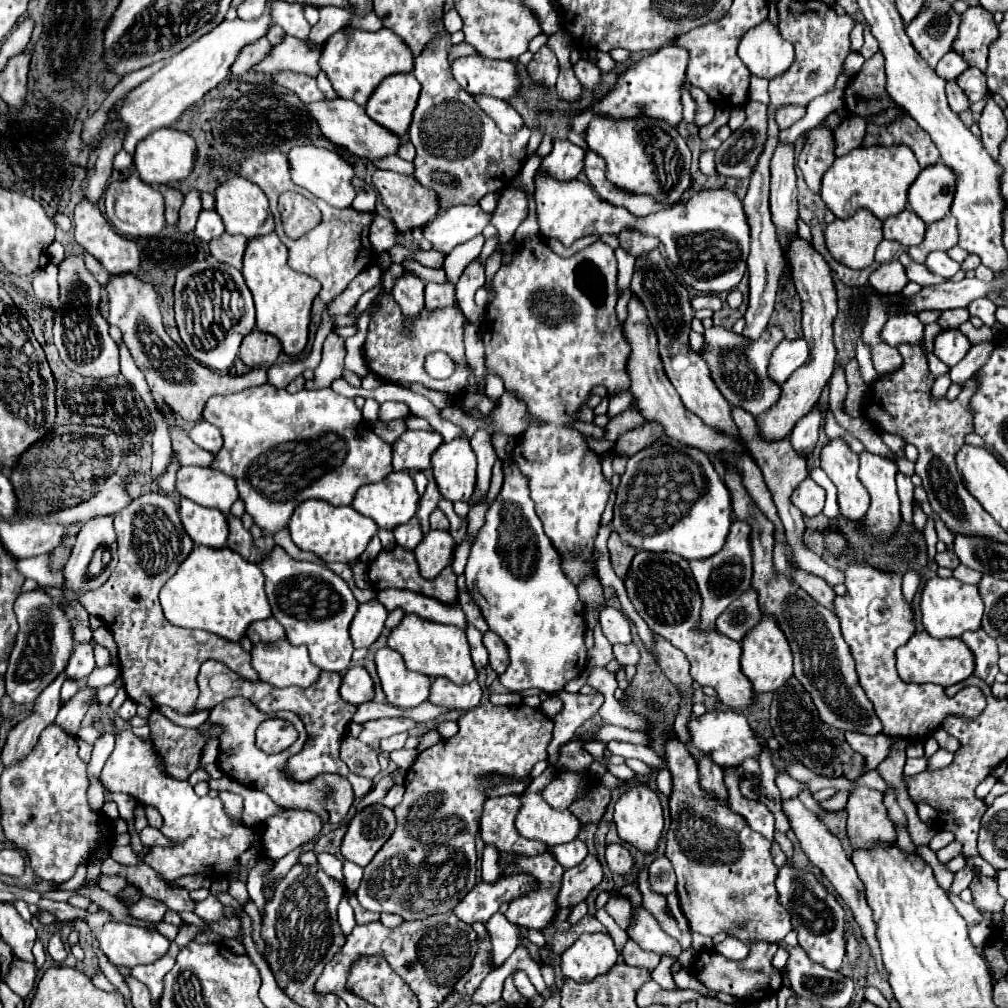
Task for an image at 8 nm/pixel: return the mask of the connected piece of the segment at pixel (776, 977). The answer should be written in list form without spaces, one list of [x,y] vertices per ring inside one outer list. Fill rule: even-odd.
[[[753,942],[749,944],[749,954],[743,960],[727,960],[717,950],[701,950],[697,954],[697,962],[693,966],[693,976],[707,986],[709,990],[721,990],[725,994],[731,994],[737,1000],[745,1002],[759,1002],[769,994],[775,994],[781,988],[781,974],[777,968],[773,968],[771,960],[777,952],[777,944],[769,942]]]

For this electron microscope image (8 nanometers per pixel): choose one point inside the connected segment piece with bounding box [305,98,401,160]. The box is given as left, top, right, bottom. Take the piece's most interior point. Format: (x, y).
(343, 122)

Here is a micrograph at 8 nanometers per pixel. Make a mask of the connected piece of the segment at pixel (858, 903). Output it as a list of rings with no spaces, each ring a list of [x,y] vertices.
[[[791,798],[791,800],[783,800],[783,812],[789,820],[789,826],[791,830],[795,832],[799,844],[801,844],[801,850],[809,856],[811,864],[817,866],[823,876],[833,884],[833,888],[839,892],[839,896],[847,902],[847,906],[851,908],[857,924],[861,926],[861,932],[863,932],[863,938],[869,942],[869,948],[873,952],[873,958],[877,962],[877,970],[881,974],[883,980],[887,980],[887,972],[883,968],[883,962],[881,962],[881,952],[879,952],[879,942],[877,942],[877,936],[875,936],[875,922],[873,922],[873,916],[871,916],[871,908],[867,906],[867,900],[865,900],[865,888],[863,888],[863,882],[859,880],[857,876],[857,870],[851,862],[851,858],[847,856],[847,852],[843,850],[839,838],[835,834],[829,832],[829,828],[819,820],[819,816],[811,810],[807,810],[799,798]]]

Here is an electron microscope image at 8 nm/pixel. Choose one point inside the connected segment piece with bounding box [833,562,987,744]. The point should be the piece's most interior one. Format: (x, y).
(875, 619)

